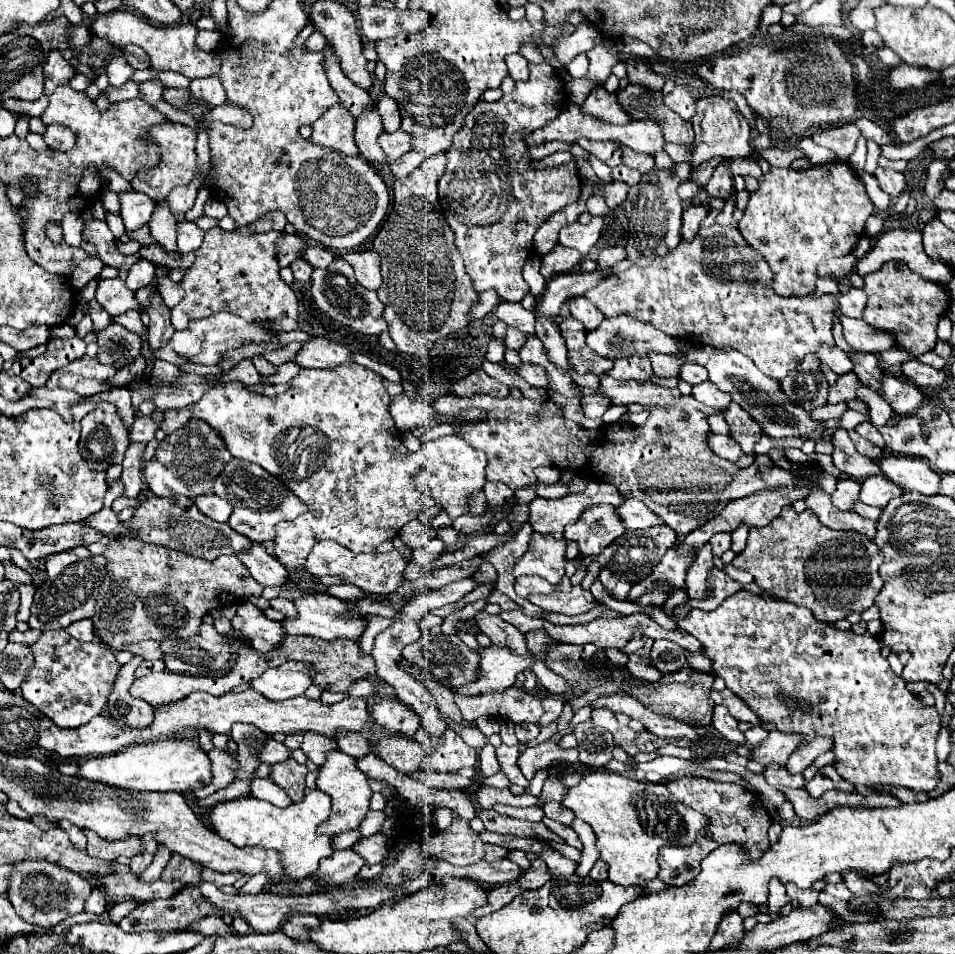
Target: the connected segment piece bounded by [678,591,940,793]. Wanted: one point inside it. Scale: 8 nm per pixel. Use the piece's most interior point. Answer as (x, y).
(805, 677)

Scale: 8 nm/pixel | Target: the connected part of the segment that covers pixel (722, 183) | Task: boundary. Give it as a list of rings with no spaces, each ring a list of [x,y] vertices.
[[[728,161],[720,163],[720,165],[714,169],[714,175],[712,175],[712,179],[708,181],[706,191],[708,191],[712,197],[720,197],[720,199],[726,199],[726,197],[732,193],[732,175],[730,175],[730,171],[728,171]]]

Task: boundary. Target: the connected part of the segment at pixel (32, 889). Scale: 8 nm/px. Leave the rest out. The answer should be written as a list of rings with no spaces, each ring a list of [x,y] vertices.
[[[20,861],[16,863],[16,871],[12,875],[12,883],[6,895],[14,905],[16,913],[26,923],[40,927],[54,927],[68,915],[82,913],[90,891],[92,885],[88,881],[84,881],[78,873],[72,873],[60,865],[54,865],[50,861]]]

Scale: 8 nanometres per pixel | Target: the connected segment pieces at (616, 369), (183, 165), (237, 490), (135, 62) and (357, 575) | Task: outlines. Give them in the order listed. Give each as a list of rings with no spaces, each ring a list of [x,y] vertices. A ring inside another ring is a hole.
[[[618,359],[614,367],[608,371],[614,379],[634,379],[634,381],[652,381],[650,359]]]
[[[168,123],[168,125],[158,125],[158,127],[152,127],[148,137],[152,141],[156,141],[162,149],[162,159],[160,159],[160,165],[154,167],[152,171],[146,171],[144,175],[140,173],[134,181],[132,181],[132,187],[134,191],[140,191],[140,193],[146,193],[150,199],[154,201],[162,201],[170,189],[174,187],[186,187],[194,181],[196,173],[198,173],[198,155],[196,155],[196,131],[186,127],[186,125],[180,125],[180,123]]]
[[[232,459],[230,463],[226,463],[222,475],[218,475],[214,481],[214,493],[232,505],[228,525],[240,535],[246,535],[248,539],[258,543],[274,539],[276,523],[290,521],[306,513],[306,505],[280,479],[270,475],[256,463],[248,463],[242,459]]]
[[[128,45],[128,47],[122,47],[120,51],[128,57],[128,63],[130,63],[134,69],[148,69],[148,67],[150,67],[150,59],[148,59],[148,55],[146,55],[140,47]]]
[[[322,541],[316,543],[314,549],[310,551],[308,559],[306,559],[306,569],[314,575],[338,575],[342,579],[346,579],[346,583],[356,585],[368,593],[390,593],[396,591],[398,587],[404,585],[404,569],[408,567],[408,563],[412,561],[404,557],[402,551],[392,549],[390,553],[372,553],[372,555],[354,555],[350,553],[346,547],[342,547],[340,543],[334,541]]]

